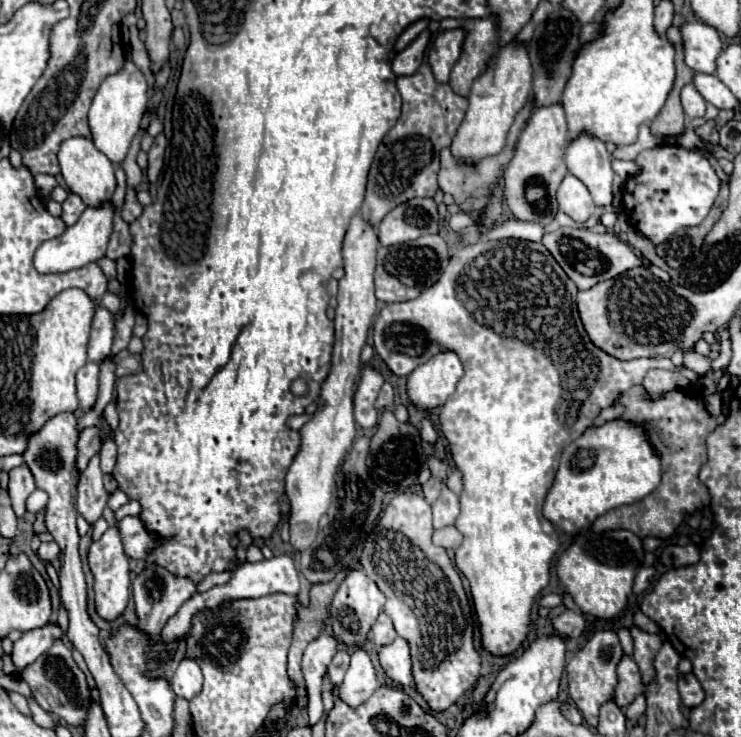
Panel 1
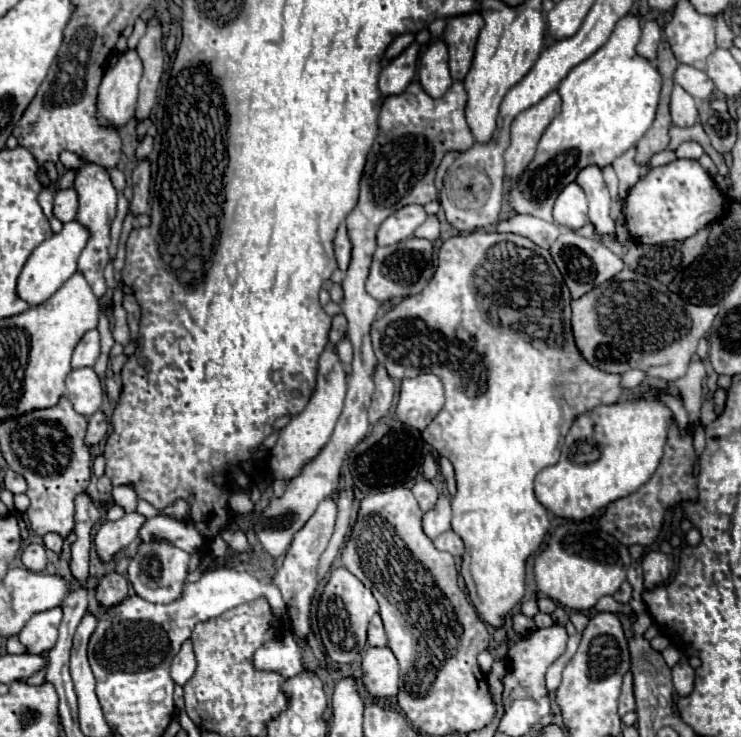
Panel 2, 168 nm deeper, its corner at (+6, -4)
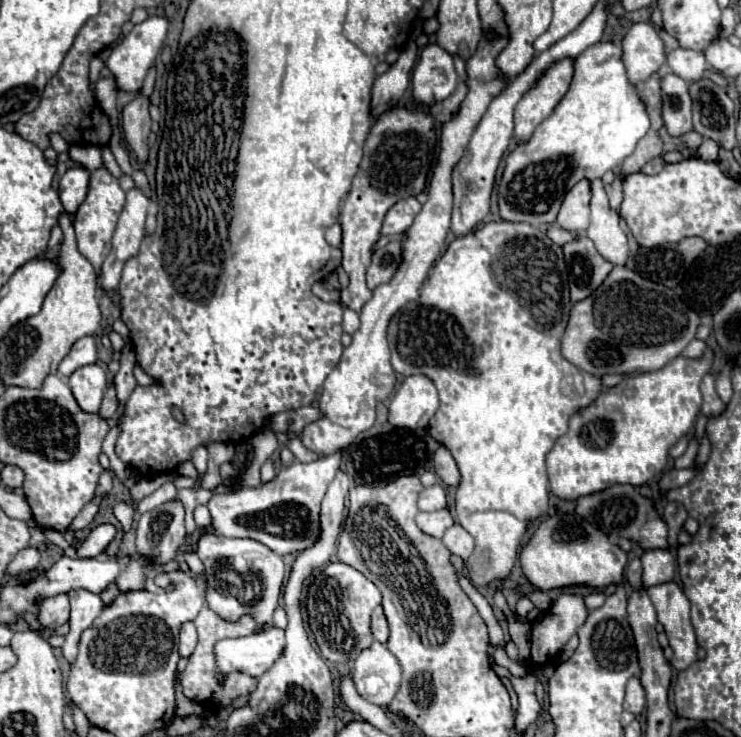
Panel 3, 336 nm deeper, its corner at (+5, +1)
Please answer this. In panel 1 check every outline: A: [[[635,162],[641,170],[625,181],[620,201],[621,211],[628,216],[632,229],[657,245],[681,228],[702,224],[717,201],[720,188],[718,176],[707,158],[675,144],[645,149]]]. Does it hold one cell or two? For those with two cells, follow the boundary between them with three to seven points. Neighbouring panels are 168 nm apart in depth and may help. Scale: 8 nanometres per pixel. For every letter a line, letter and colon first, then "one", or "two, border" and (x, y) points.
A: one

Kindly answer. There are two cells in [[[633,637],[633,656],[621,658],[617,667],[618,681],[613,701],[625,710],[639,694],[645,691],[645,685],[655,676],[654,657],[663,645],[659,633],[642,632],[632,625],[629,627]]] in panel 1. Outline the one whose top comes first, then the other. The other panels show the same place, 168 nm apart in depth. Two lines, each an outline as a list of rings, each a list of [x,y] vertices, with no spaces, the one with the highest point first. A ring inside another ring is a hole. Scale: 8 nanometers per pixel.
[[[632,625],[629,627],[633,637],[633,659],[638,664],[641,672],[642,683],[645,685],[655,676],[654,657],[663,645],[663,639],[659,633],[642,632],[639,628]]]
[[[624,656],[617,667],[618,681],[613,701],[625,710],[639,694],[645,691],[641,672],[633,657]]]

